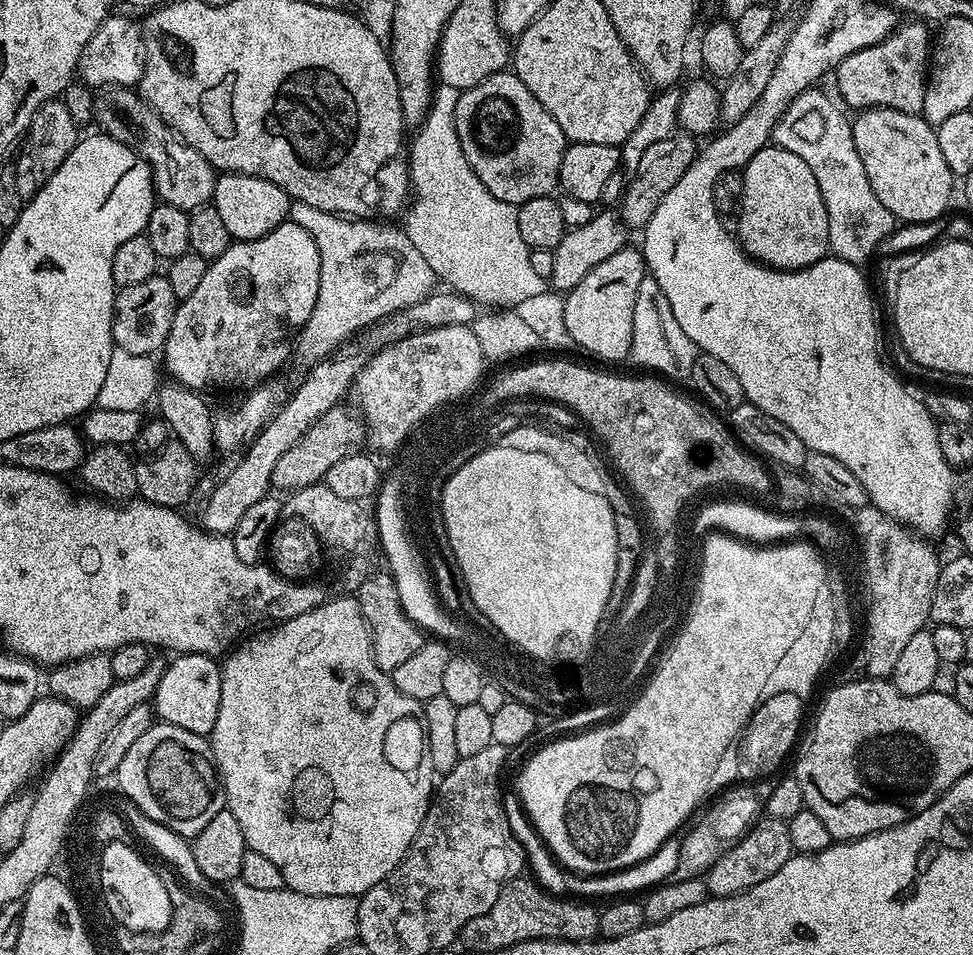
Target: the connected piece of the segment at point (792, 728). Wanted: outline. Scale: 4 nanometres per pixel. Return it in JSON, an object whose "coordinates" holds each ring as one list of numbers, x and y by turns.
{"coordinates":[[780,693,775,694,768,701,762,701,752,711,752,717,744,725,744,731,740,733,734,748,737,781,756,782,773,775,772,771,787,758,788,751,792,747,793,749,797,747,796,735,800,732,804,704,805,701,801,697,792,693]]}

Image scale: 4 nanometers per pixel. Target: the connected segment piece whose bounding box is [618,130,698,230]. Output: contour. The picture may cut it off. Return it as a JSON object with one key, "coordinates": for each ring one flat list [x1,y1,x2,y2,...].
{"coordinates":[[683,130,662,138,662,142,654,142,654,146,647,148,646,154,642,154,638,162,638,170,630,173,622,203,618,208,629,229,640,230,650,222,654,210,658,210,658,202,662,202,662,198,666,198,666,194,670,194,671,188,678,183,678,178,686,174,686,170,694,162,697,151,697,137,690,136]]}

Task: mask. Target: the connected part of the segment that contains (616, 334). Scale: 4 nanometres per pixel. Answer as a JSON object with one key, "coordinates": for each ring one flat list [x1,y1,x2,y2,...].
{"coordinates":[[625,246,606,262,594,266,578,286,563,297,564,324,577,349,585,348,600,360,628,360,632,351,634,302,646,275,644,253,639,247]]}

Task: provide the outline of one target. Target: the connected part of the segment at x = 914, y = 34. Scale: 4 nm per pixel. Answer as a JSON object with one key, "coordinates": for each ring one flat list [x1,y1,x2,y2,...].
{"coordinates":[[901,23,891,36,874,46,866,46,850,54,835,69,834,77,840,87,839,99,849,109,893,108,903,112,922,113,930,67,930,32,928,36,927,23,912,23,916,24]]}

